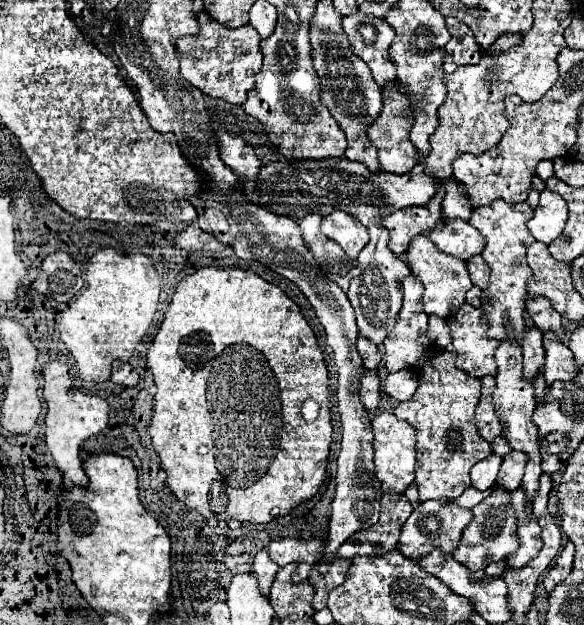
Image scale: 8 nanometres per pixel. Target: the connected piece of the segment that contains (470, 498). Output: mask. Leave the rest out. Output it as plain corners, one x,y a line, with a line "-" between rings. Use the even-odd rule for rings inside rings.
469,486
469,488
459,496
459,498
449,500
449,502
457,504
457,506
463,506
463,508
473,508
473,506
477,506
481,500
485,500
493,490
495,490
495,486
489,488
489,490
485,490
485,492
479,492
479,490
475,490
473,486

